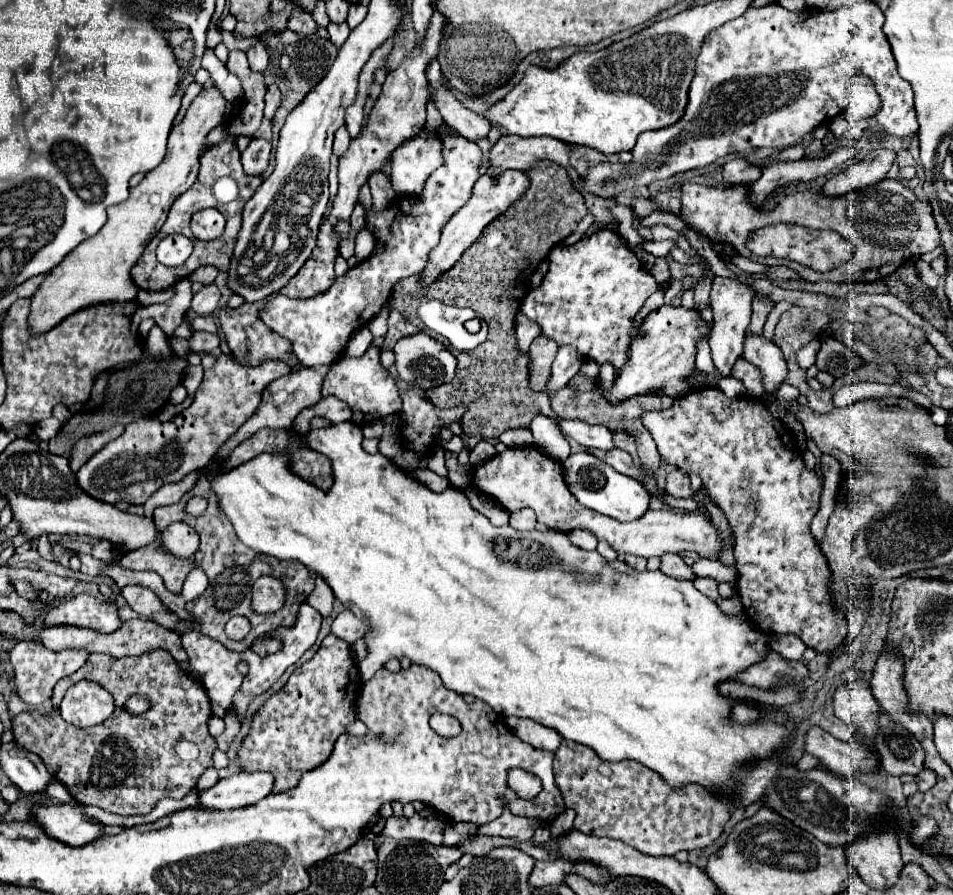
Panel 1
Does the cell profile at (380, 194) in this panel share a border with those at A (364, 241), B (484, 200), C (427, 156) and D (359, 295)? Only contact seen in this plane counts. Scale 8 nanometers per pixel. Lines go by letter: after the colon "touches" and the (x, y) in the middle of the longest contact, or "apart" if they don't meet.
A: apart
B: apart
C: touches (392, 187)
D: touches (384, 207)

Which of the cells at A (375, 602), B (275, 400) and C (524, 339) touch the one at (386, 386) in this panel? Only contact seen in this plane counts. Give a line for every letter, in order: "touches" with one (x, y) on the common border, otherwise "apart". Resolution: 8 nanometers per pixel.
A: touches (356, 423)
B: touches (324, 380)
C: apart

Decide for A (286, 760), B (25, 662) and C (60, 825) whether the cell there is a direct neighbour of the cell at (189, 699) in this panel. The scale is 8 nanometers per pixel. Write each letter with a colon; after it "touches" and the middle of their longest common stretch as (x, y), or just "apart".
A: apart
B: touches (68, 675)
C: touches (77, 802)

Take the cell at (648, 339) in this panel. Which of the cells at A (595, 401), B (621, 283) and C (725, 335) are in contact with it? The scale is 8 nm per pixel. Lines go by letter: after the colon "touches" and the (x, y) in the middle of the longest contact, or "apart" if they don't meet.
A: touches (634, 396)
B: touches (630, 346)
C: touches (710, 332)

